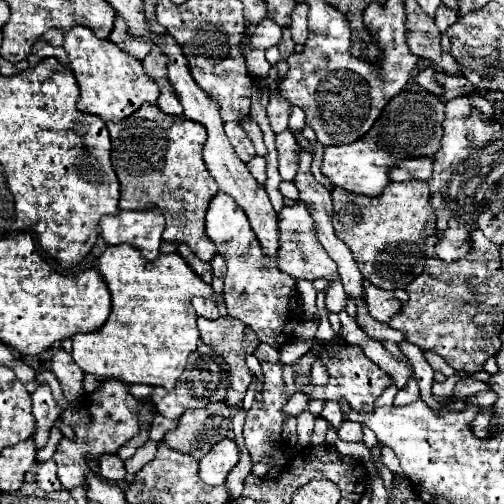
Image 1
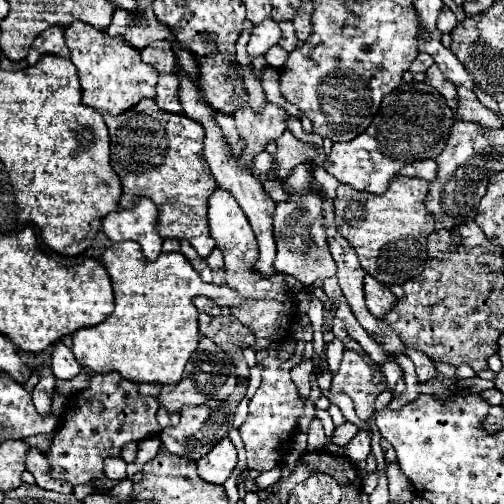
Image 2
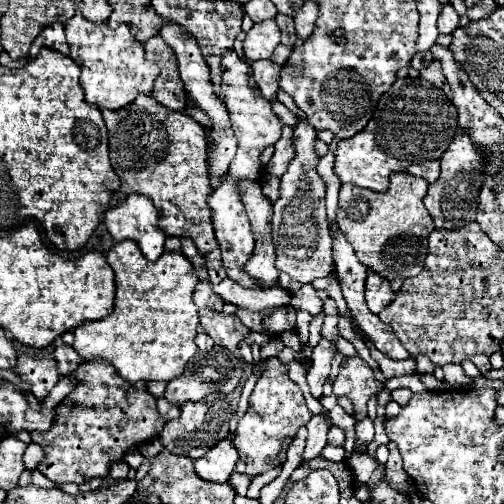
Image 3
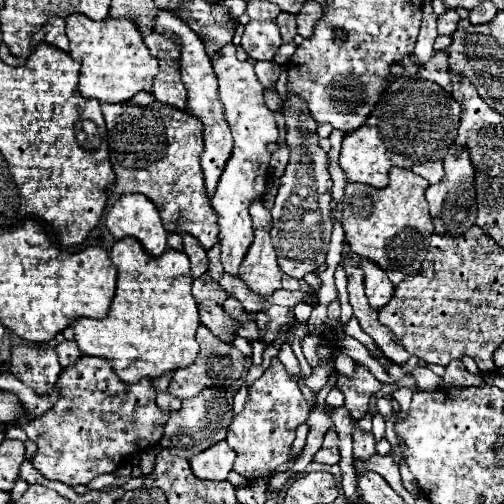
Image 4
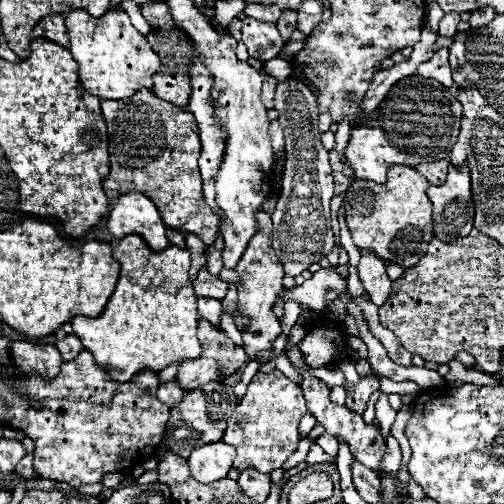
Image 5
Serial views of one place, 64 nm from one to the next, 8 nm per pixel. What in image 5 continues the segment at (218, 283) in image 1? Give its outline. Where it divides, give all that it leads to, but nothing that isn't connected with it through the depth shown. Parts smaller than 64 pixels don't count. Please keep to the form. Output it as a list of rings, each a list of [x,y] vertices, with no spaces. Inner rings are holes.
[[[218,236],[216,242],[208,248],[208,264],[206,264],[206,268],[214,276],[218,276],[220,270],[222,270],[222,246],[224,246],[222,236]]]

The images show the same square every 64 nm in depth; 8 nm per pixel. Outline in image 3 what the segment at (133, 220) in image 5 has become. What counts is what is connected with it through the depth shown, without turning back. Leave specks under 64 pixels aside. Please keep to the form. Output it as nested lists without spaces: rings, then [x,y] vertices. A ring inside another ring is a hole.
[[[130,194],[122,204],[104,214],[104,224],[116,242],[134,240],[142,254],[154,262],[164,252],[164,232],[156,228],[158,210],[142,194]]]

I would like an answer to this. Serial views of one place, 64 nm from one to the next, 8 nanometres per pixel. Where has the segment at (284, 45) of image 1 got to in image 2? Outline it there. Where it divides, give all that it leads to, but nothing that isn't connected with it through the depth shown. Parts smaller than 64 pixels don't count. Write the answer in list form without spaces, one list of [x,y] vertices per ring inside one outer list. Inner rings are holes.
[[[280,22],[280,28],[282,28],[282,38],[280,38],[280,46],[286,50],[286,52],[292,52],[298,44],[296,40],[296,34],[294,34],[294,28],[290,22]]]

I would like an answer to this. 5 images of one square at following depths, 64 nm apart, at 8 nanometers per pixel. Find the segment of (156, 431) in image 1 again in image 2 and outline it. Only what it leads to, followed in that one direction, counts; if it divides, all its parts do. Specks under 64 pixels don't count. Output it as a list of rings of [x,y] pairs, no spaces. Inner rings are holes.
[[[160,406],[160,410],[158,410],[156,418],[158,418],[160,432],[162,432],[162,430],[164,430],[164,428],[168,428],[168,426],[176,426],[176,424],[178,424],[178,420],[180,420],[180,414],[168,414],[168,412]]]

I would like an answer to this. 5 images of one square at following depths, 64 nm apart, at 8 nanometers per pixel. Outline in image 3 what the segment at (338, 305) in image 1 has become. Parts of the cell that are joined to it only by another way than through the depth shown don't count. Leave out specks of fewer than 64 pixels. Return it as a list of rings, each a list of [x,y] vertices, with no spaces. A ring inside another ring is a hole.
[[[300,120],[294,128],[294,148],[296,156],[290,162],[286,174],[280,178],[280,198],[274,202],[274,218],[272,218],[272,240],[276,244],[276,268],[286,272],[290,278],[310,284],[316,278],[324,278],[334,270],[332,260],[332,238],[328,230],[324,194],[326,186],[322,178],[316,174],[318,156],[314,152],[316,130]]]

